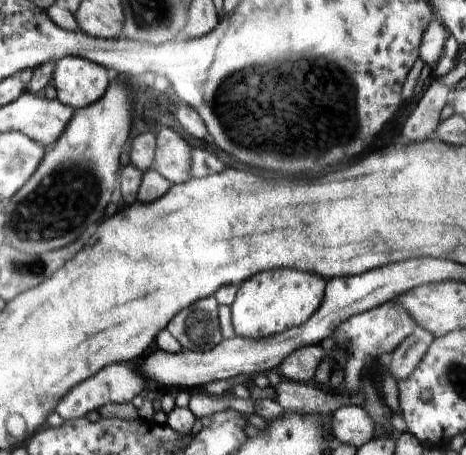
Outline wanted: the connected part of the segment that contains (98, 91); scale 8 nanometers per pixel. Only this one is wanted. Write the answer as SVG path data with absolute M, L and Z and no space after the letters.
M65 57L57 63L55 89L57 99L75 111L99 103L113 83L113 73L85 57Z

